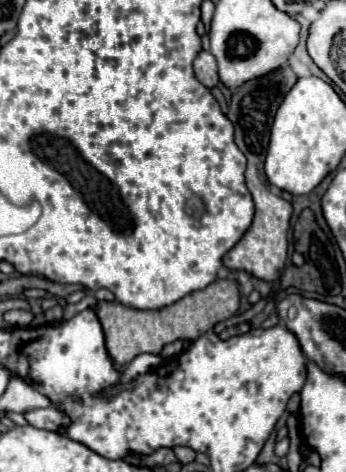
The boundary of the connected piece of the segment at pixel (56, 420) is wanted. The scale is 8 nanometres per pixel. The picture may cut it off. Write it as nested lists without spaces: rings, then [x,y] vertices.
[[[47,407],[47,409],[29,409],[23,413],[25,419],[29,421],[29,425],[33,427],[39,427],[39,429],[49,429],[49,431],[55,431],[59,429],[61,425],[69,425],[69,419],[53,409],[53,407]]]

